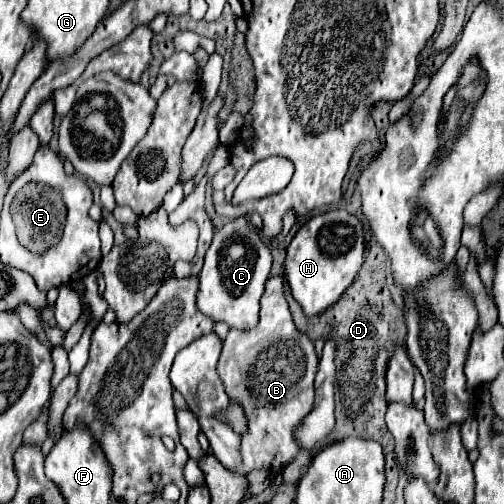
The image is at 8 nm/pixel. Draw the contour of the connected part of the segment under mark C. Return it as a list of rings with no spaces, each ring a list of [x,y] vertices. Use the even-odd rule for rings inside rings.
[[[239,217],[215,229],[213,243],[207,249],[205,265],[201,269],[199,309],[213,321],[223,321],[235,329],[253,329],[259,321],[259,299],[265,281],[269,279],[271,251],[261,241],[259,231],[249,217]]]

